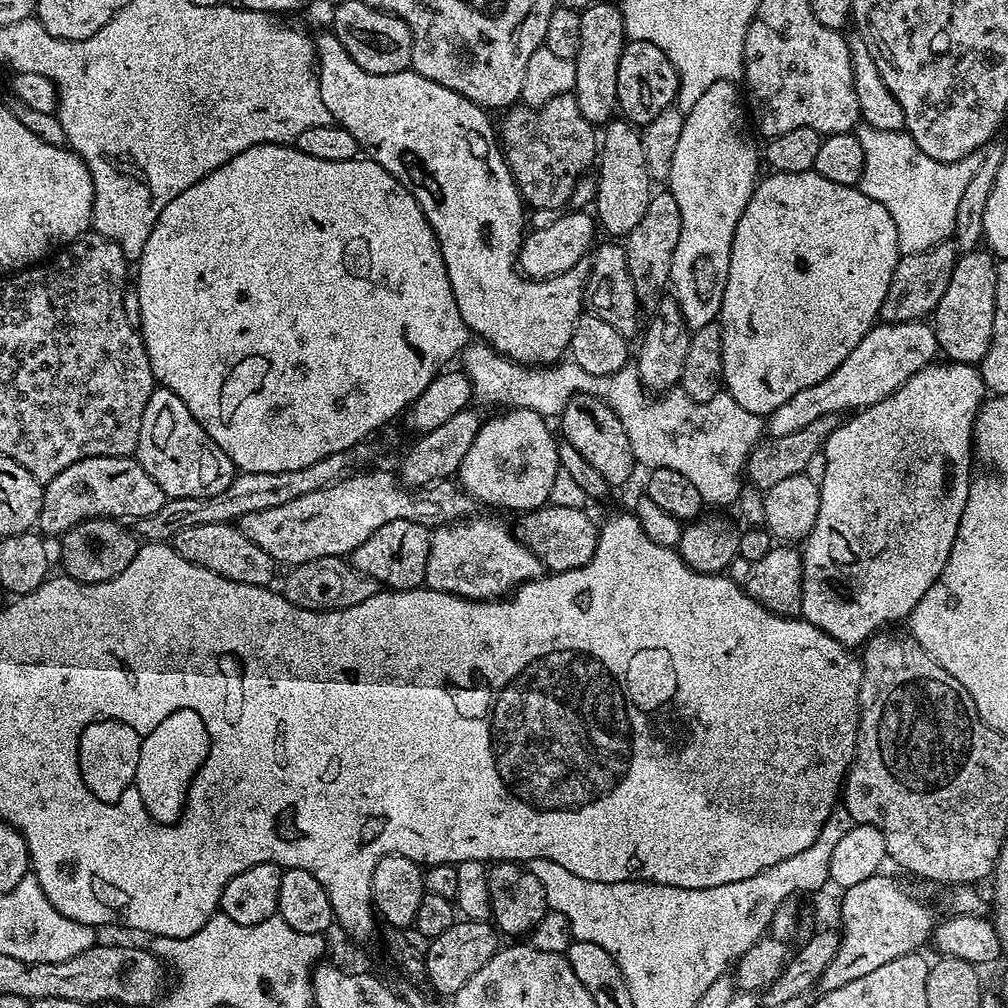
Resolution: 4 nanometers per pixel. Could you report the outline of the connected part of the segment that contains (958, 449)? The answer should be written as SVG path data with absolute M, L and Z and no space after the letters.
M956 361L940 363L933 362L924 368L920 368L886 399L857 411L851 418L845 419L828 436L828 441L822 449L822 460L825 460L825 464L824 477L819 477L818 480L820 509L816 515L816 525L812 527L812 533L802 544L804 573L802 574L802 610L800 616L849 650L855 649L855 644L857 646L867 644L871 636L875 636L877 632L888 626L884 624L892 624L895 620L900 619L903 621L912 615L914 606L918 606L918 602L924 597L926 590L930 590L930 586L942 574L942 570L950 558L954 538L958 534L960 519L966 510L966 502L974 479L974 473L972 473L973 428L978 409L986 398L987 388L979 369L975 365L962 364Z

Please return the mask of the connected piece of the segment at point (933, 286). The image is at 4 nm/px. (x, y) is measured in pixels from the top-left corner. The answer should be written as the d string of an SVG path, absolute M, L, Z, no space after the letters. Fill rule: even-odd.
M952 242L937 244L928 252L910 252L901 255L884 299L883 319L888 322L899 322L901 320L923 321L931 317L942 298L944 285L950 282L957 259L958 249Z

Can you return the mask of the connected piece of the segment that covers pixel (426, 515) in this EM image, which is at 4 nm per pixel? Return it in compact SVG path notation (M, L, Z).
M368 471L345 476L331 488L323 488L314 494L306 494L302 498L294 498L294 502L286 502L286 506L246 514L238 522L238 527L246 534L246 538L250 538L250 542L262 546L262 550L266 550L266 554L270 554L270 558L275 560L277 565L295 566L302 562L310 562L314 558L347 557L358 546L362 546L362 542L366 542L366 538L370 538L374 530L386 526L386 522L409 520L418 522L429 530L435 530L442 524L455 524L473 511L471 510L474 507L472 497L460 487L459 483L451 479L438 480L423 488L410 489L401 486L393 473L391 476L388 472Z

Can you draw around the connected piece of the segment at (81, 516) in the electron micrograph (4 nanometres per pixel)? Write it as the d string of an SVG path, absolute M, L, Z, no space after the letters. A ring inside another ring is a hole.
M95 456L82 458L62 474L43 485L44 497L38 528L45 537L63 537L65 532L84 520L97 518L124 518L124 515L139 518L154 514L166 499L164 491L146 474L140 461L132 456Z

